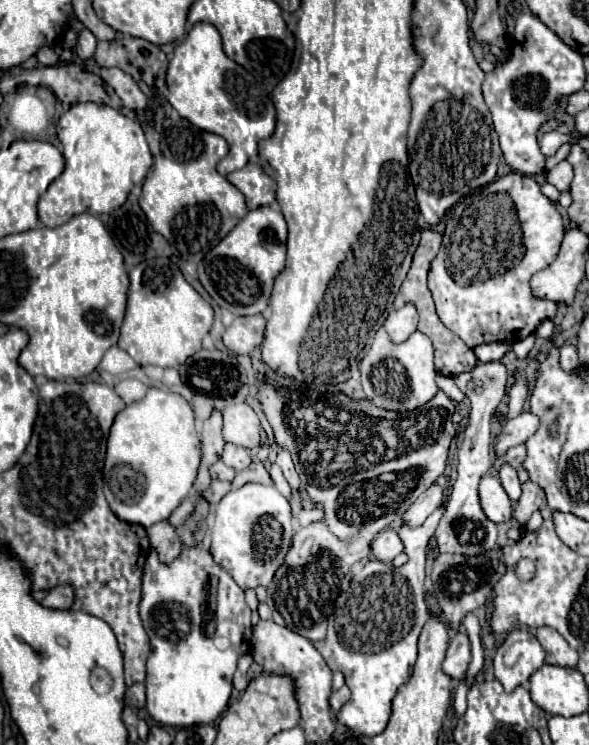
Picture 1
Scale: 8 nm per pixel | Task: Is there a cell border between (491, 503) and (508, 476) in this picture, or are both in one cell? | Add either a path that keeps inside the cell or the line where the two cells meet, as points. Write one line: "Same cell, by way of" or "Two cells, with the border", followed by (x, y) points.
Two cells, with the border (495, 473), (497, 477), (499, 477), (499, 481), (502, 483), (502, 488), (504, 488), (506, 494), (508, 494), (510, 500), (514, 504)

